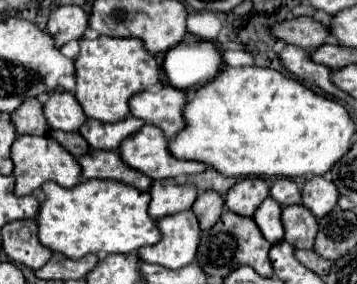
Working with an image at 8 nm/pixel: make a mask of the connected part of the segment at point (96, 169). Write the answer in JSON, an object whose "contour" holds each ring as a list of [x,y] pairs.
{"contour":[[[88,150],[84,156],[78,158],[78,164],[82,168],[82,178],[84,180],[116,180],[116,182],[124,182],[128,186],[134,186],[138,190],[148,190],[152,180],[148,180],[148,176],[128,168],[118,152],[110,152],[110,150]]]}

